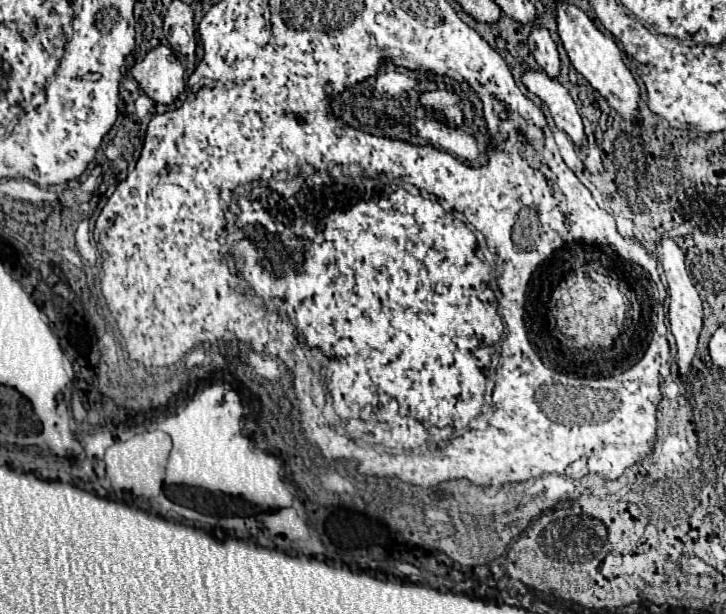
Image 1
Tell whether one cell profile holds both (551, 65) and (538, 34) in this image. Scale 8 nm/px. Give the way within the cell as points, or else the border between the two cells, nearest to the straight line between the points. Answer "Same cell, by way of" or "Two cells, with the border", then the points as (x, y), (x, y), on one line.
Same cell, by way of (549, 45)

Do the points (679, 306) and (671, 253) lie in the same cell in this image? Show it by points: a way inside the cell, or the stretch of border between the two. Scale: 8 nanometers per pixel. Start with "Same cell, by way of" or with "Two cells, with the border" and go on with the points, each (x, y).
Same cell, by way of (680, 281)

